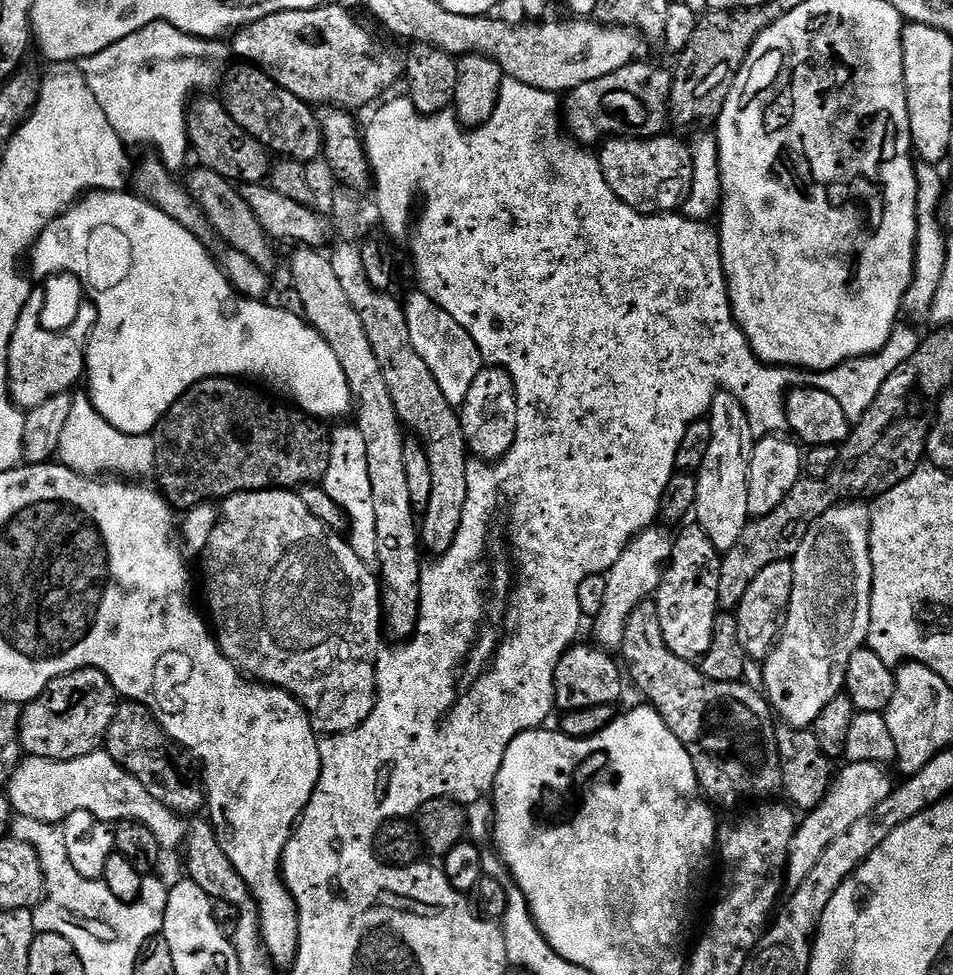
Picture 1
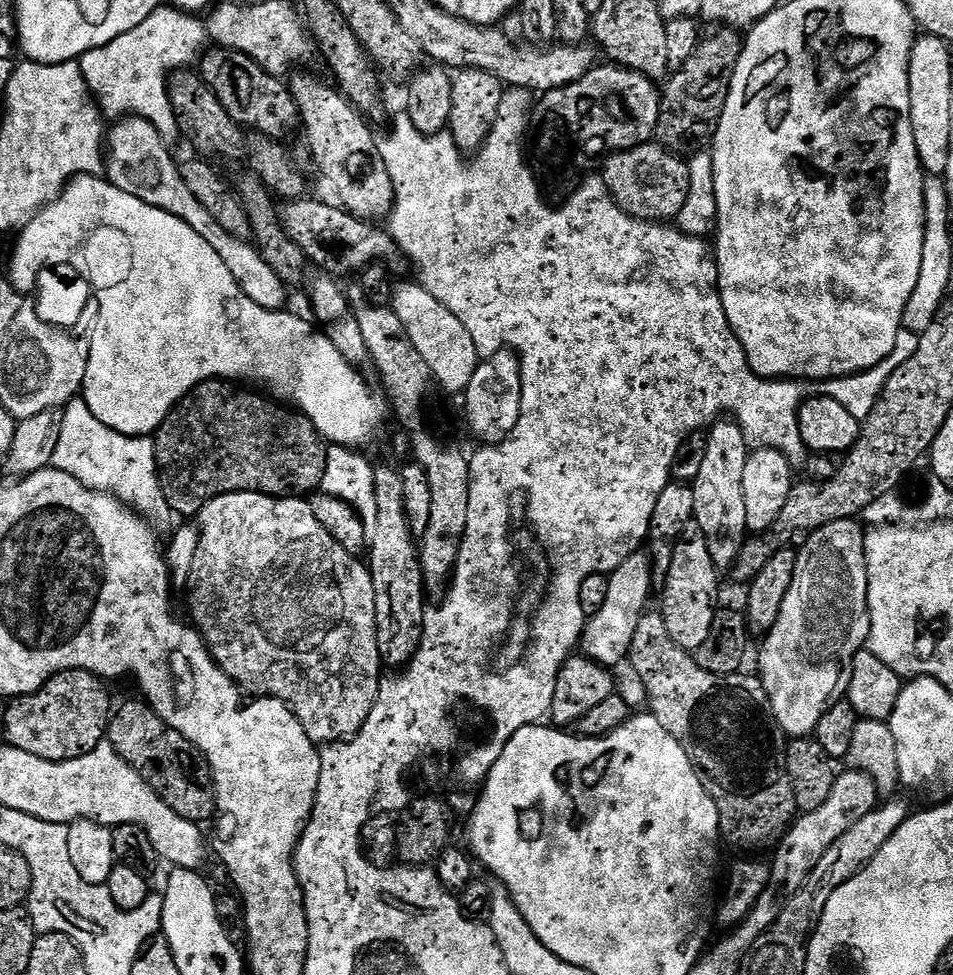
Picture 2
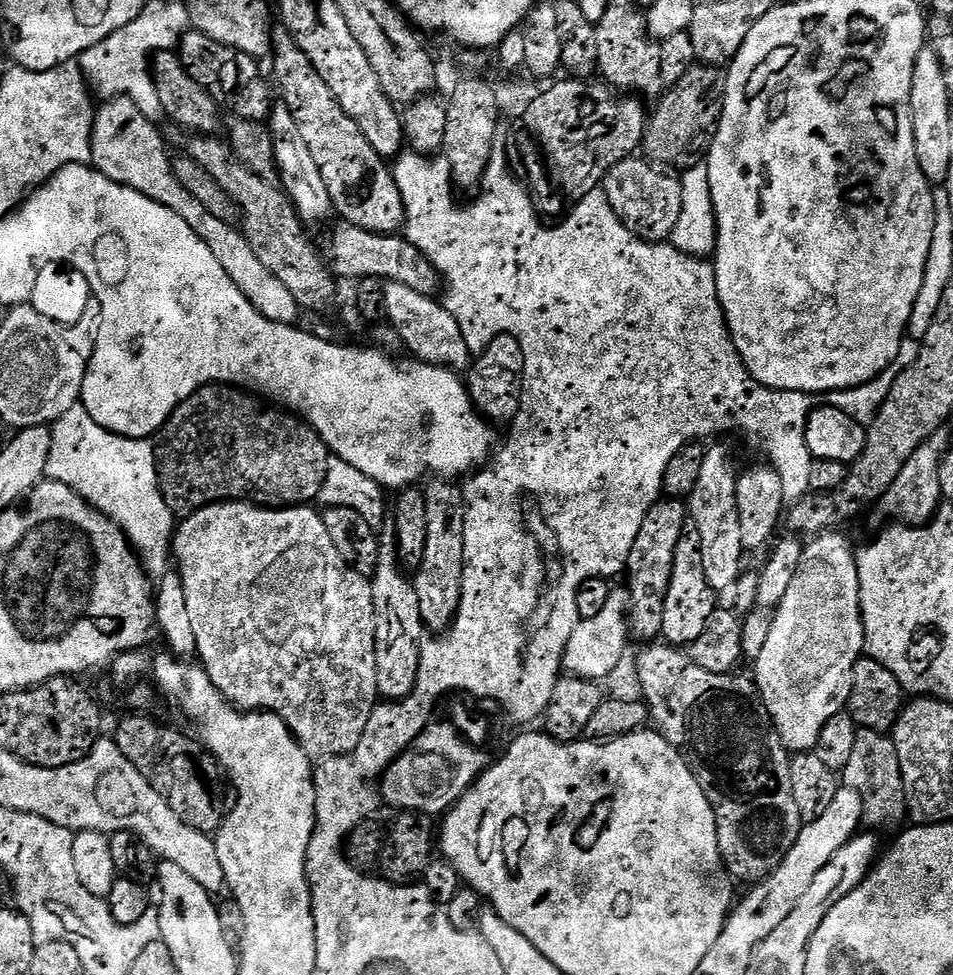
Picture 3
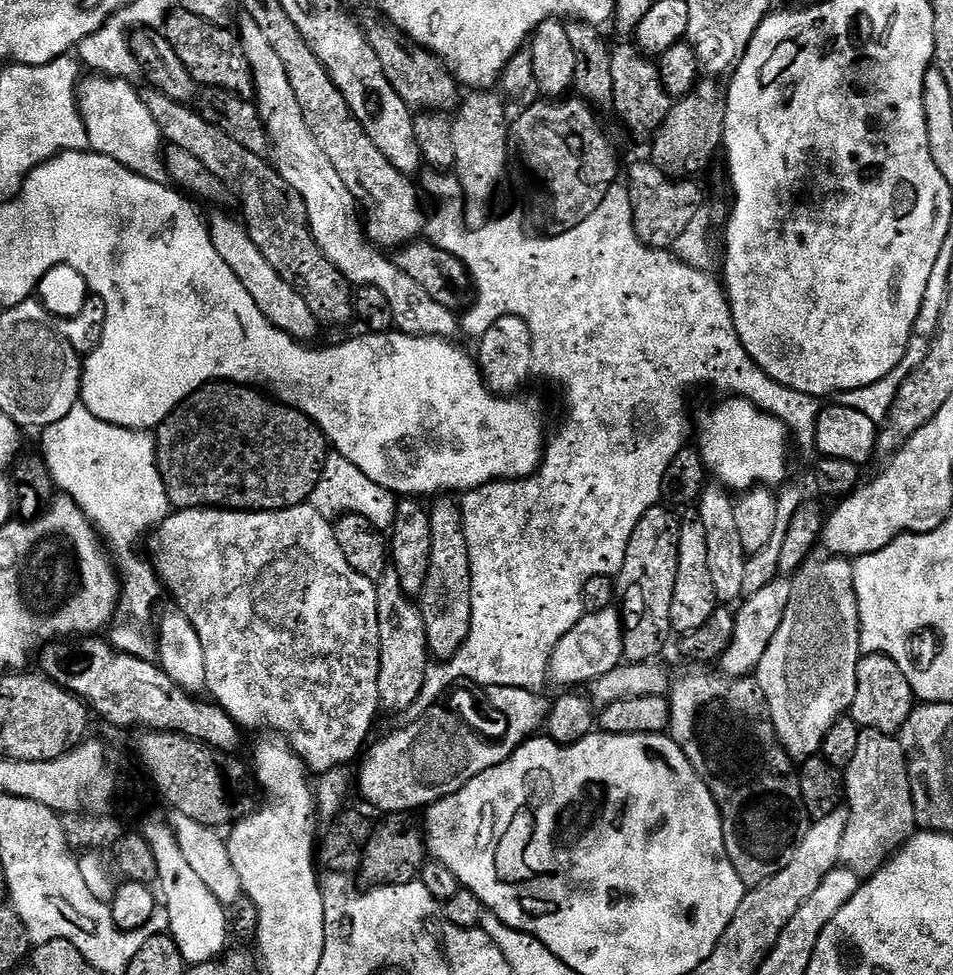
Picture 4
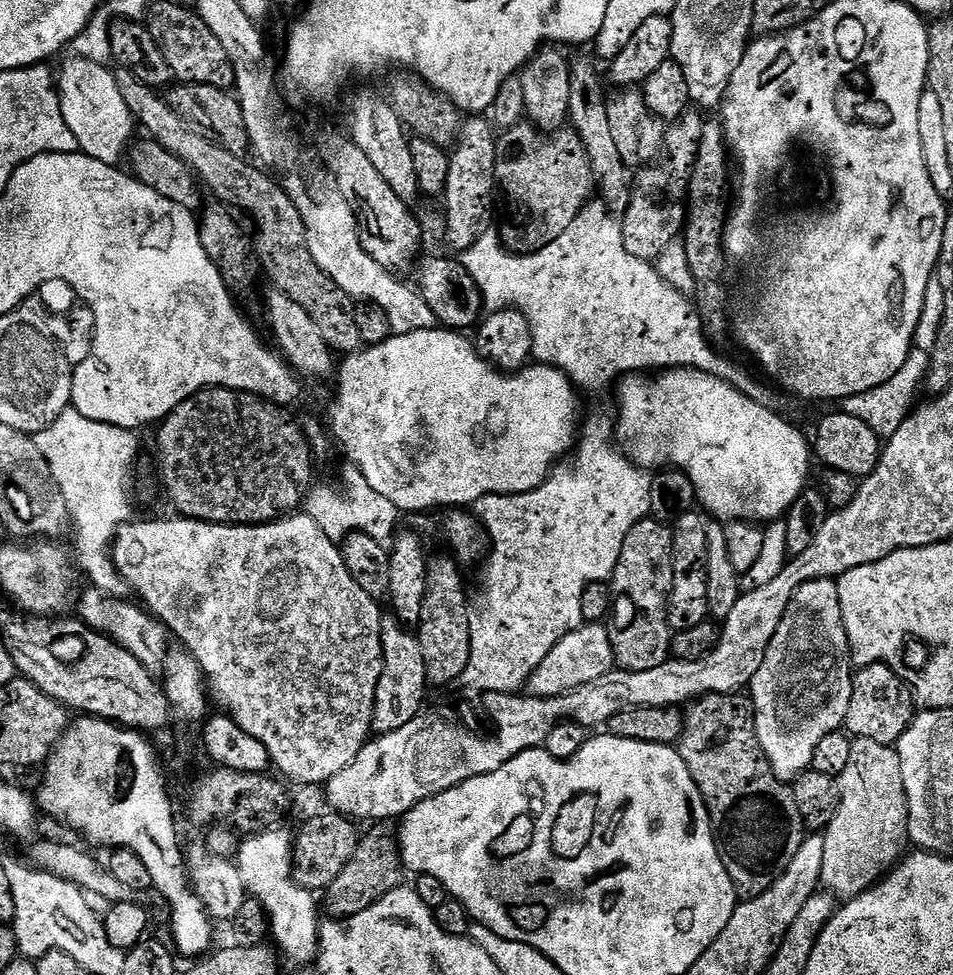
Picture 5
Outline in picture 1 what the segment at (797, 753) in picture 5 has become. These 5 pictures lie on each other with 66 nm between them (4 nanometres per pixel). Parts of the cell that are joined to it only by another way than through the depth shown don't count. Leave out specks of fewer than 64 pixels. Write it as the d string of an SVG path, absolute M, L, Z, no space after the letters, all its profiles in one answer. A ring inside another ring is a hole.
M841 502L828 510L812 524L791 561L794 586L788 616L779 642L762 664L766 699L787 727L808 730L815 725L818 714L844 692L850 654L867 645L872 605L872 513L864 504Z

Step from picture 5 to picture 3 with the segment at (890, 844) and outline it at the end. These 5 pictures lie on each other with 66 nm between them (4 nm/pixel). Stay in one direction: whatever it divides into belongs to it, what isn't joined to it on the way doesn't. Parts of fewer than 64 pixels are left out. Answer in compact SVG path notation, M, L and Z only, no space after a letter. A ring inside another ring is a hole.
M860 728L856 734L854 755L842 773L843 779L854 784L861 792L864 820L872 824L892 824L908 812L908 799L904 789L904 775L898 762L898 750L891 735L872 728Z

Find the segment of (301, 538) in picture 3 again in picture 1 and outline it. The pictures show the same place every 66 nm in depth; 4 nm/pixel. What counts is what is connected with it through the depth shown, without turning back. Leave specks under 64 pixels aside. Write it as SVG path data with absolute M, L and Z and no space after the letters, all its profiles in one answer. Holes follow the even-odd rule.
M269 490L239 492L227 497L219 509L219 520L203 552L202 562L204 562L204 600L208 603L206 616L216 637L216 645L233 666L261 685L282 688L285 692L292 693L300 705L308 711L312 728L321 737L340 736L344 732L352 732L358 726L362 726L366 718L370 718L376 705L376 661L382 648L380 581L377 573L369 565L364 564L362 558L358 558L358 554L354 554L351 543L343 535L329 531L329 528L310 514L300 495L292 490Z

